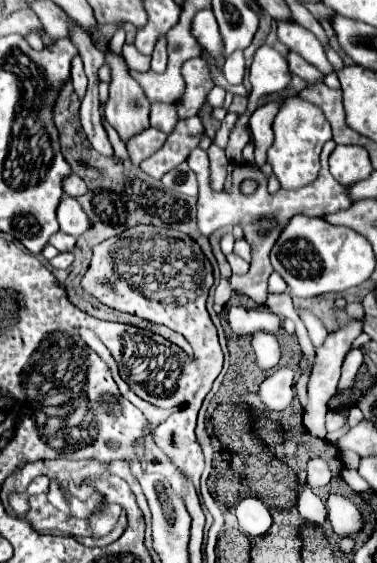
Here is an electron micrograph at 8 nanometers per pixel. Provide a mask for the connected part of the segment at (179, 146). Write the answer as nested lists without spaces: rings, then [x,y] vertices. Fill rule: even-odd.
[[[200,116],[180,120],[176,124],[174,132],[168,136],[168,142],[156,154],[152,154],[152,158],[144,160],[140,164],[140,168],[148,176],[160,180],[166,172],[170,172],[178,164],[186,162],[188,154],[200,144],[202,136],[204,136],[204,124],[202,124]]]

